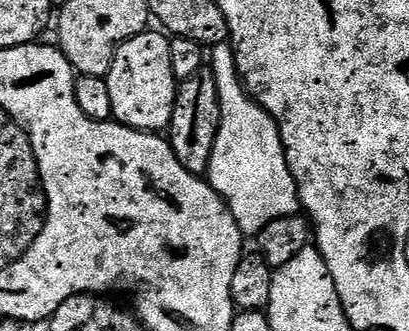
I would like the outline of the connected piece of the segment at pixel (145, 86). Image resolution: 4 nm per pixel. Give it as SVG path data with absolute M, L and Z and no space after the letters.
M146 29L143 34L131 37L117 50L107 76L107 89L111 89L111 109L116 122L137 131L161 133L171 121L179 81L171 69L170 36L153 30Z

